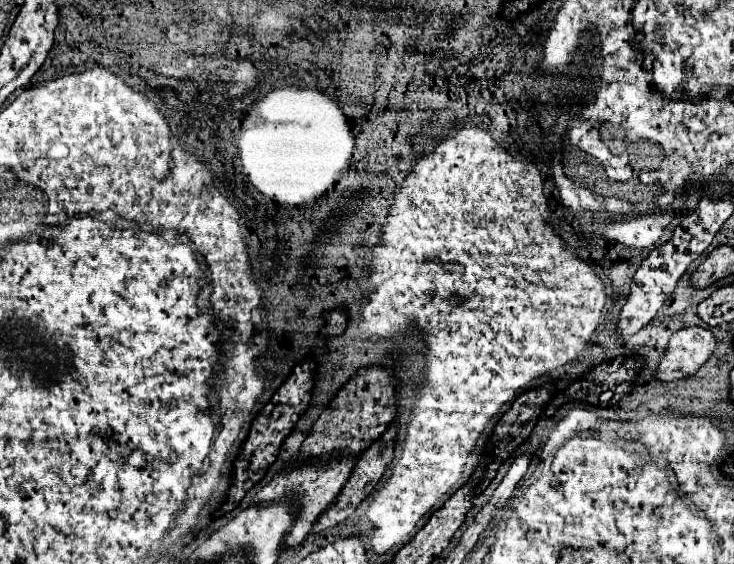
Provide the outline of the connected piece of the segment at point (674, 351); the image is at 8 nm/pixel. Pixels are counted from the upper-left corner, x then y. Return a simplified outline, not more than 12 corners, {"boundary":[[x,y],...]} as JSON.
{"boundary":[[706,328],[672,334],[654,378],[692,376],[714,352]]}

